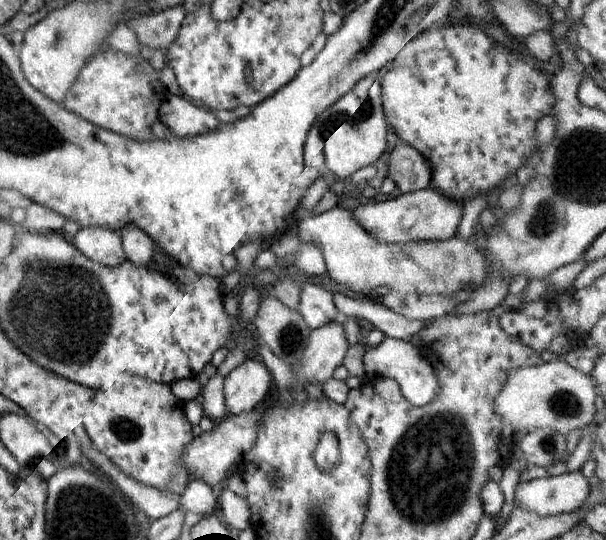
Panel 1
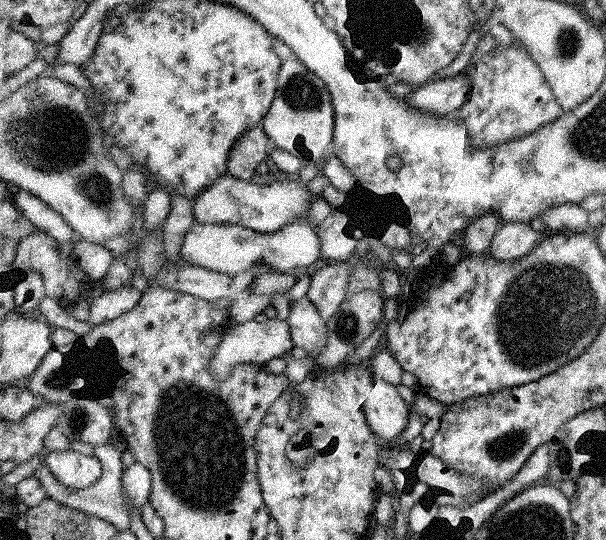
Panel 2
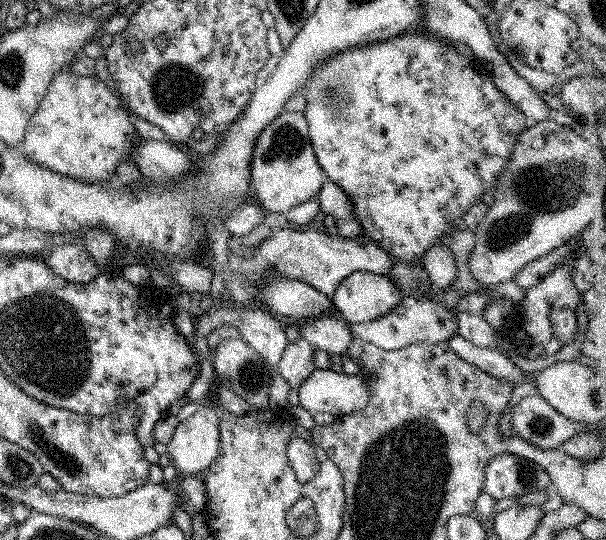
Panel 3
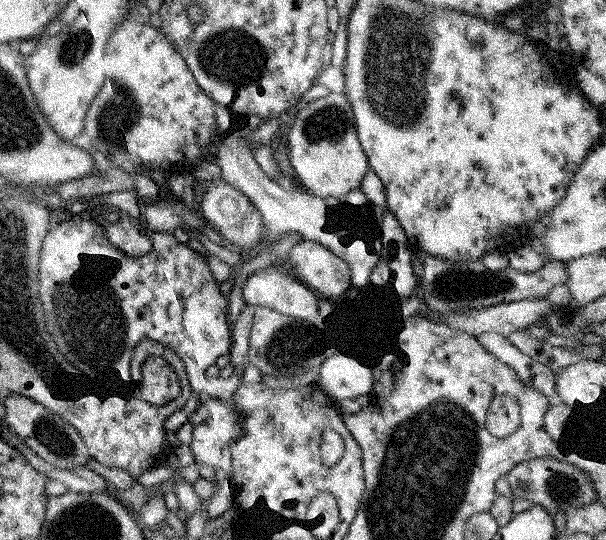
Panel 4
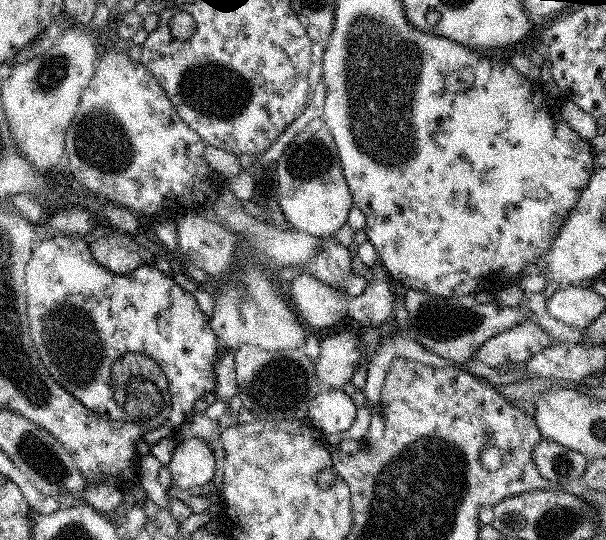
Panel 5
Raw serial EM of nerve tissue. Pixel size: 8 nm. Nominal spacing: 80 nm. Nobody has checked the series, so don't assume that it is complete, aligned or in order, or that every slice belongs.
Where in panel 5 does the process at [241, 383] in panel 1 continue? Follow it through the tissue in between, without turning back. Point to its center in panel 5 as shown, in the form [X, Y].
[193, 464]

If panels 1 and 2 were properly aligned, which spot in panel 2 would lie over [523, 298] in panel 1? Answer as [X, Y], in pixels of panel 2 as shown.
[119, 273]

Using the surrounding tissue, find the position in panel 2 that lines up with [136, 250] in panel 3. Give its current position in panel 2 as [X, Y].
[445, 224]

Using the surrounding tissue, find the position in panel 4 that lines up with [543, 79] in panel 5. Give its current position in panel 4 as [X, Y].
[558, 45]

